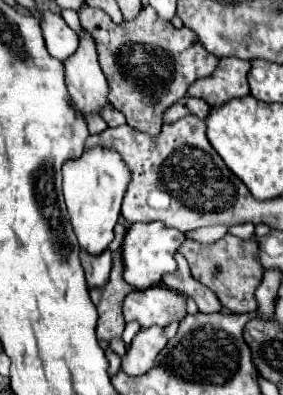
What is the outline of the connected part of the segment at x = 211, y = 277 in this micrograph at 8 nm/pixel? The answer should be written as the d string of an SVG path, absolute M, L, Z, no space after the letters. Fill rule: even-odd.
M226 235L216 243L198 243L194 239L184 239L178 251L186 257L194 279L210 287L220 299L222 307L226 307L230 313L250 313L256 311L254 291L260 285L264 273L260 263L256 263L256 247L256 241L244 241L234 235Z

